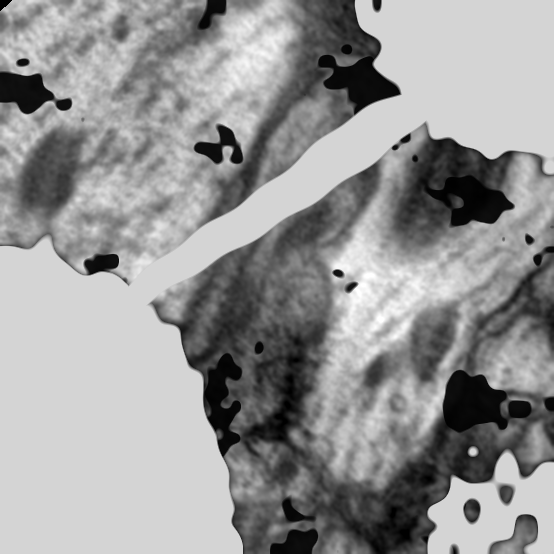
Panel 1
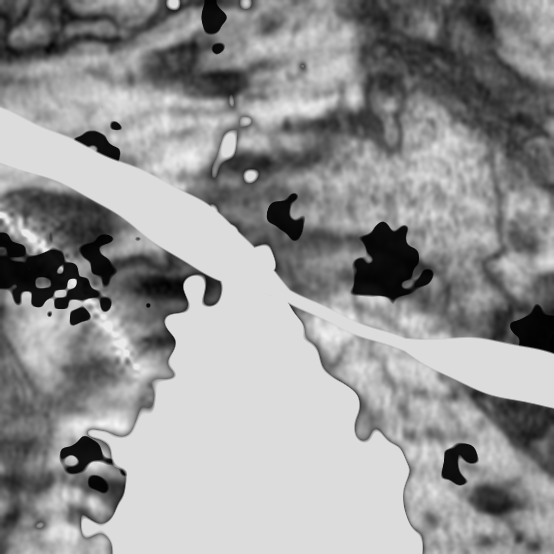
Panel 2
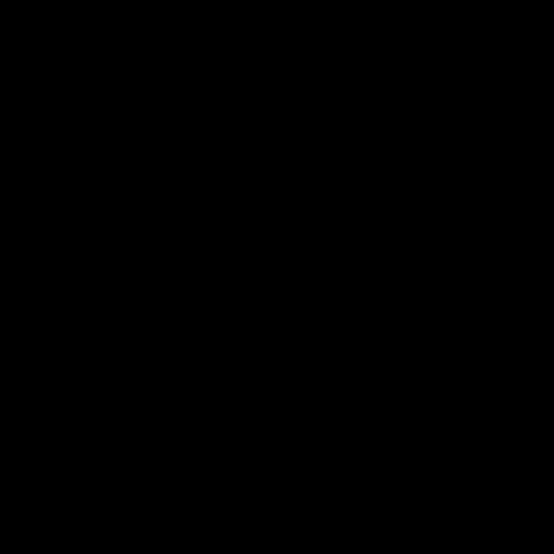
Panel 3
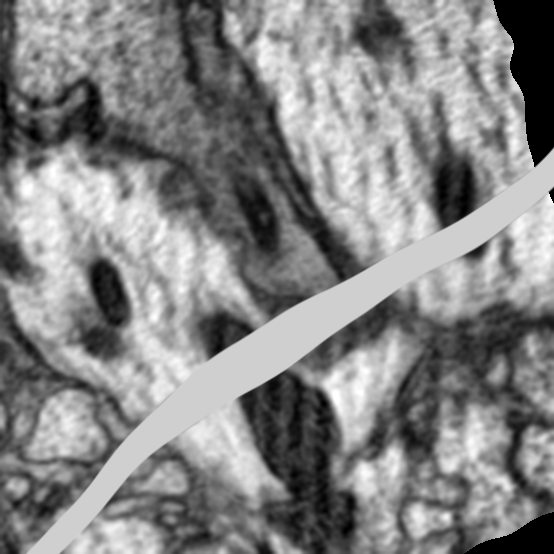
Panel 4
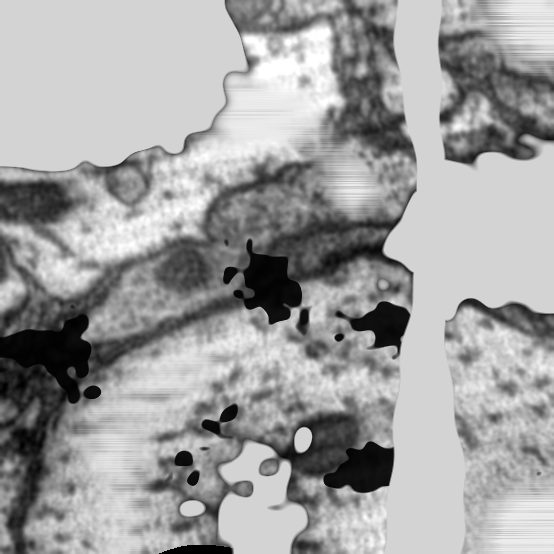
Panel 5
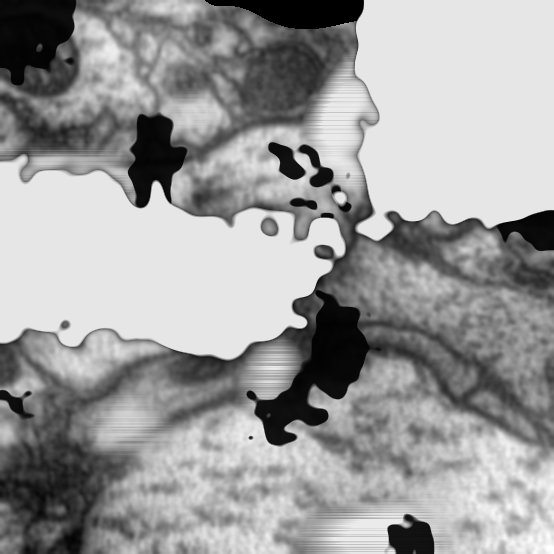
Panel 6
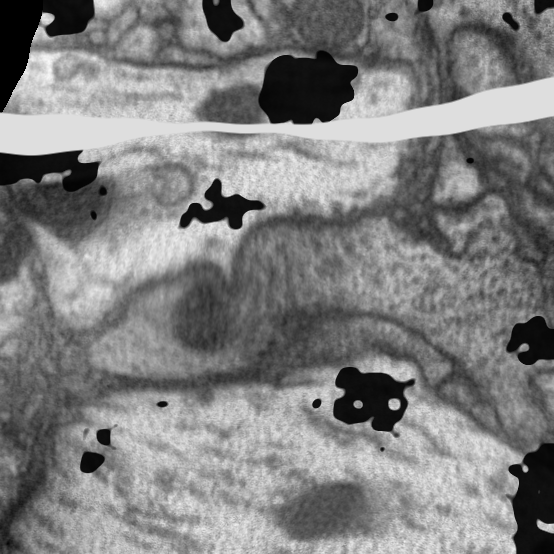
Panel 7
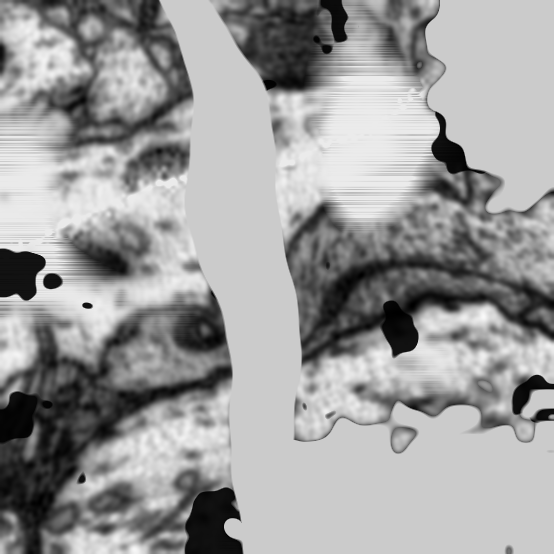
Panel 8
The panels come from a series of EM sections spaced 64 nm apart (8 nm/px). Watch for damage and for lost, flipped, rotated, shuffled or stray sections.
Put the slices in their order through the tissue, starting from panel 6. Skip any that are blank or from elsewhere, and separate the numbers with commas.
6, 5, 7, 8, 1, 2, 4

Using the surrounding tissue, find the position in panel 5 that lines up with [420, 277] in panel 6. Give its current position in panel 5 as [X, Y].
[395, 168]

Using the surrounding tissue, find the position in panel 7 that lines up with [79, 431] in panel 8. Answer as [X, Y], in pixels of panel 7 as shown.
[82, 392]

